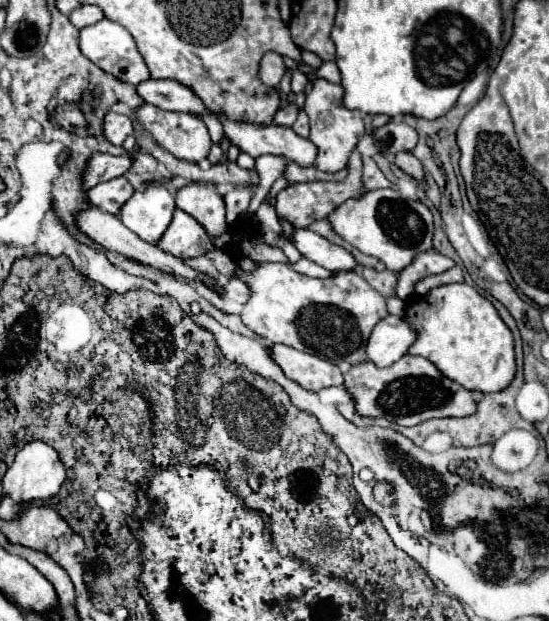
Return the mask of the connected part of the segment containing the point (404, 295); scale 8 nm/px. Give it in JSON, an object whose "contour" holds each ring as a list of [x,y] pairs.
{"contour":[[[437,251],[419,253],[419,255],[413,259],[413,263],[401,271],[401,277],[399,277],[399,283],[397,283],[397,297],[403,299],[403,301],[407,301],[407,299],[415,293],[415,291],[413,291],[413,285],[415,285],[419,279],[423,279],[423,277],[427,277],[427,275],[443,273],[443,271],[451,269],[453,265],[455,265],[455,263],[453,263],[449,257],[445,257],[445,255],[437,253]]]}

